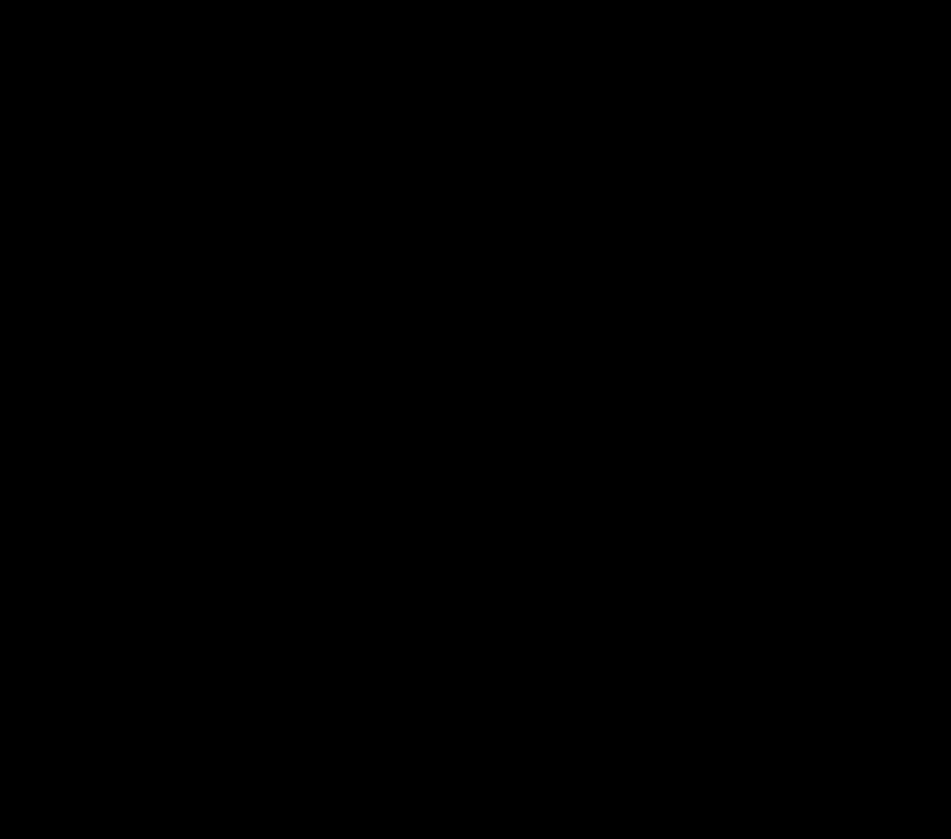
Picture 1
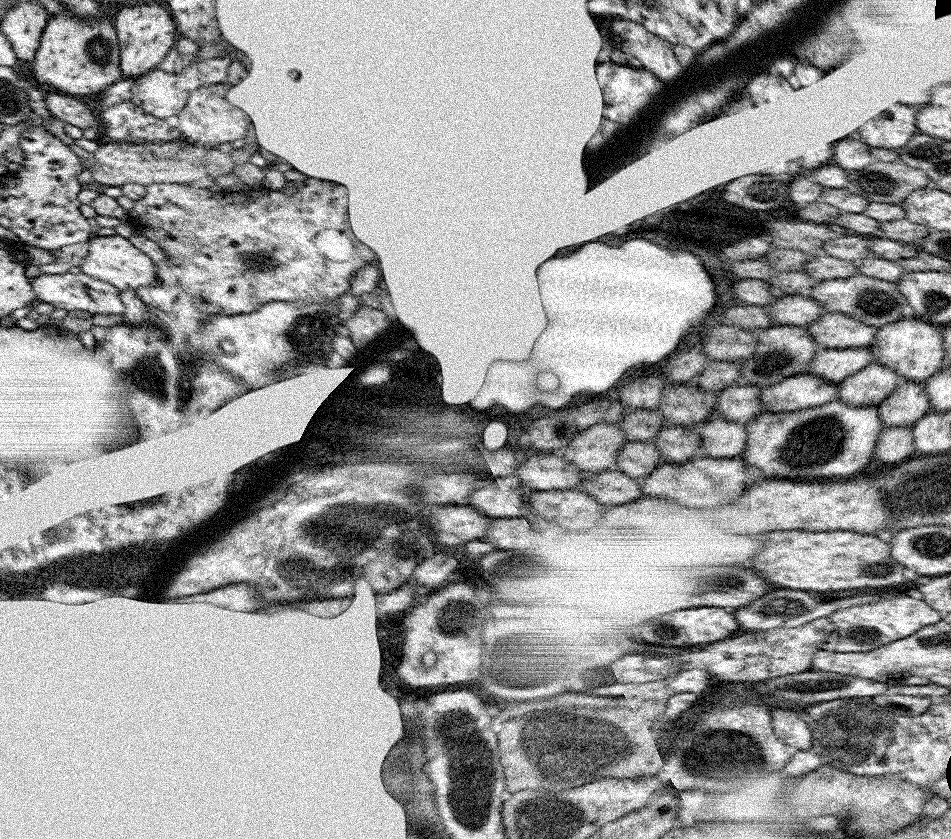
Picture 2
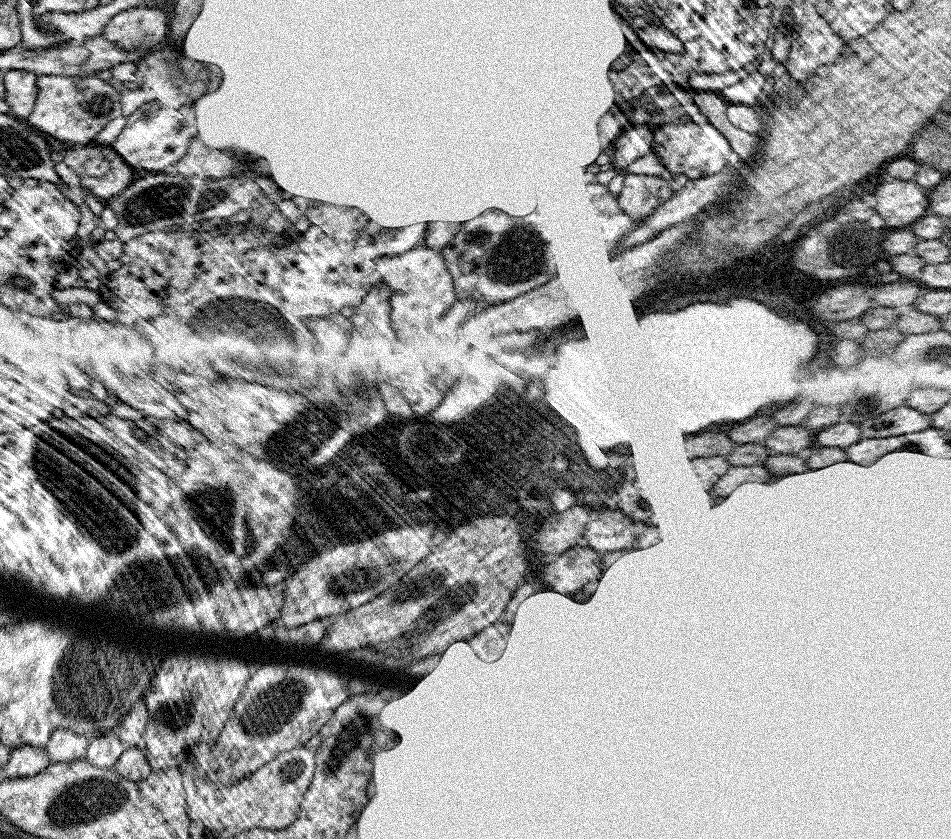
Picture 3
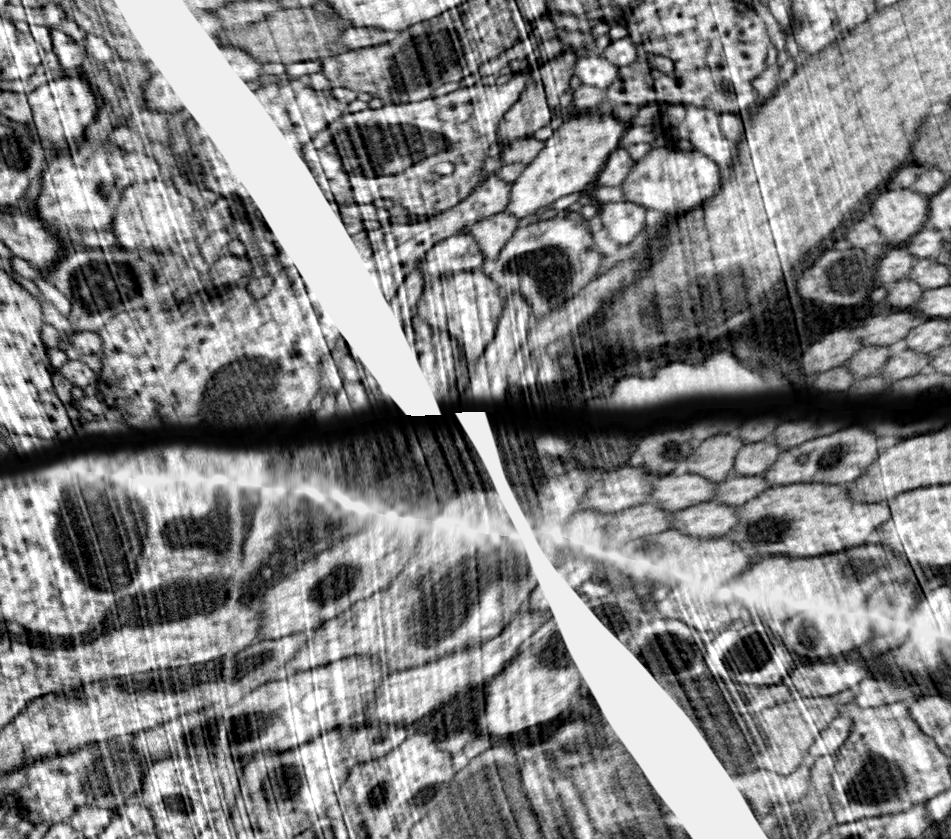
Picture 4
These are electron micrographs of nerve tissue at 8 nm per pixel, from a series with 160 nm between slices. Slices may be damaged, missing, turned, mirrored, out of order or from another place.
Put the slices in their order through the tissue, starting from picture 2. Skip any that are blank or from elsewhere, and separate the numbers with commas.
2, 4, 3

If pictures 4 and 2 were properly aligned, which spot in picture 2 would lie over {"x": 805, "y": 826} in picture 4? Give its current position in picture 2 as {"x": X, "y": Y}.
{"x": 644, "y": 827}

